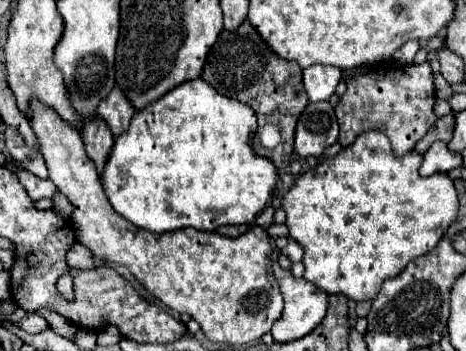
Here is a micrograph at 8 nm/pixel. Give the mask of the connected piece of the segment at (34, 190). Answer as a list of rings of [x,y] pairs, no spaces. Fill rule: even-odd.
[[[19,169],[17,173],[17,179],[23,183],[23,187],[25,187],[25,191],[29,193],[29,197],[33,199],[33,201],[37,201],[37,199],[43,199],[43,197],[53,197],[55,195],[55,191],[57,191],[57,187],[49,181],[49,179],[39,179],[39,177],[35,177],[35,175],[31,175],[29,171],[25,171],[25,169]]]

